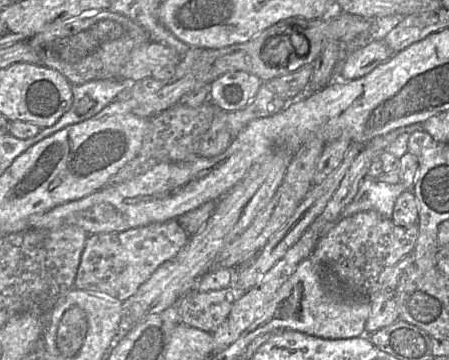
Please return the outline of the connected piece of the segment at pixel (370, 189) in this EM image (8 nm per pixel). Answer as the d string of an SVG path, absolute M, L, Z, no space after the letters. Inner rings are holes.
M365 177L353 201L344 209L340 218L374 210L382 217L391 219L395 201L406 190L410 189L402 183L389 184Z

